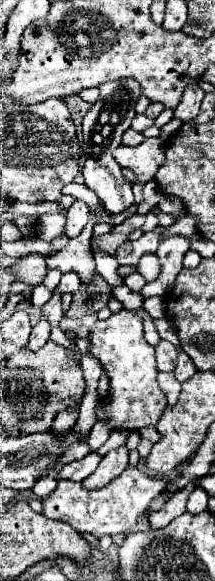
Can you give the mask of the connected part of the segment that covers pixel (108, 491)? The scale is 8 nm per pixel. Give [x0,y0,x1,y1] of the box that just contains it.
[42,468,166,538]

